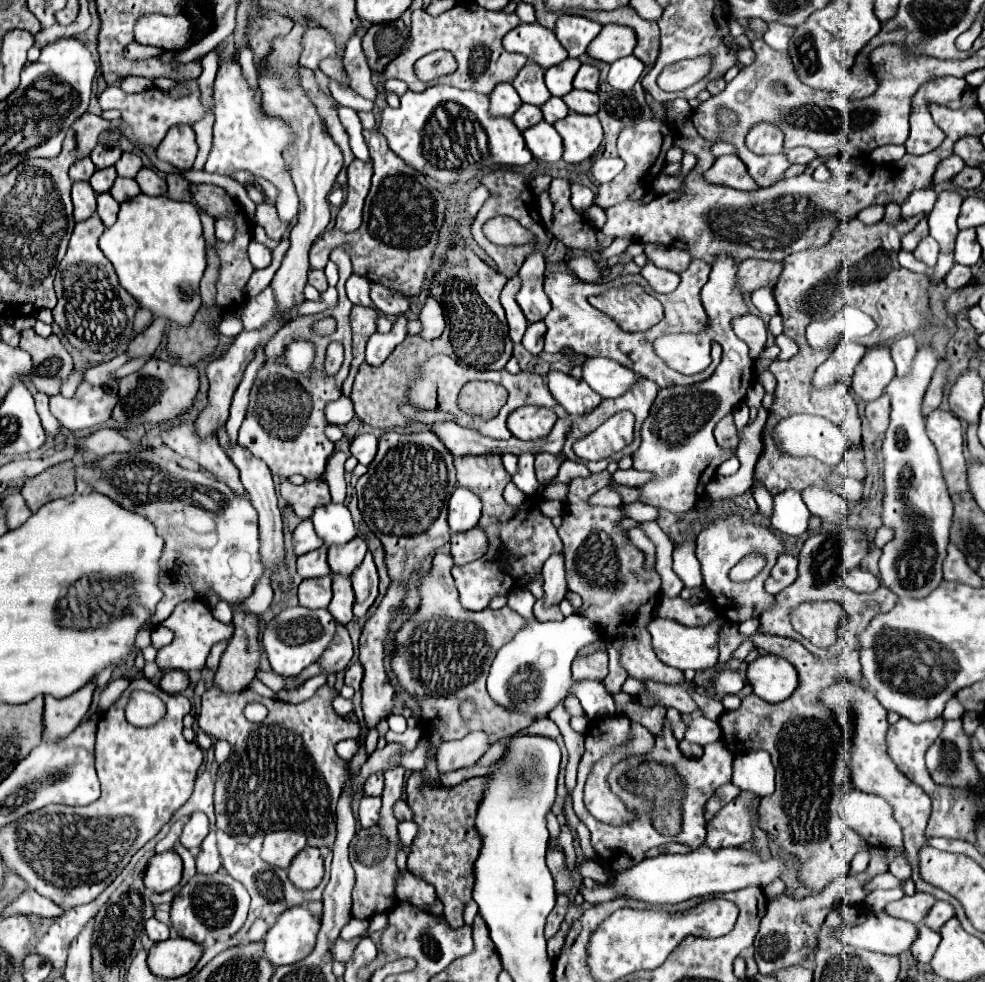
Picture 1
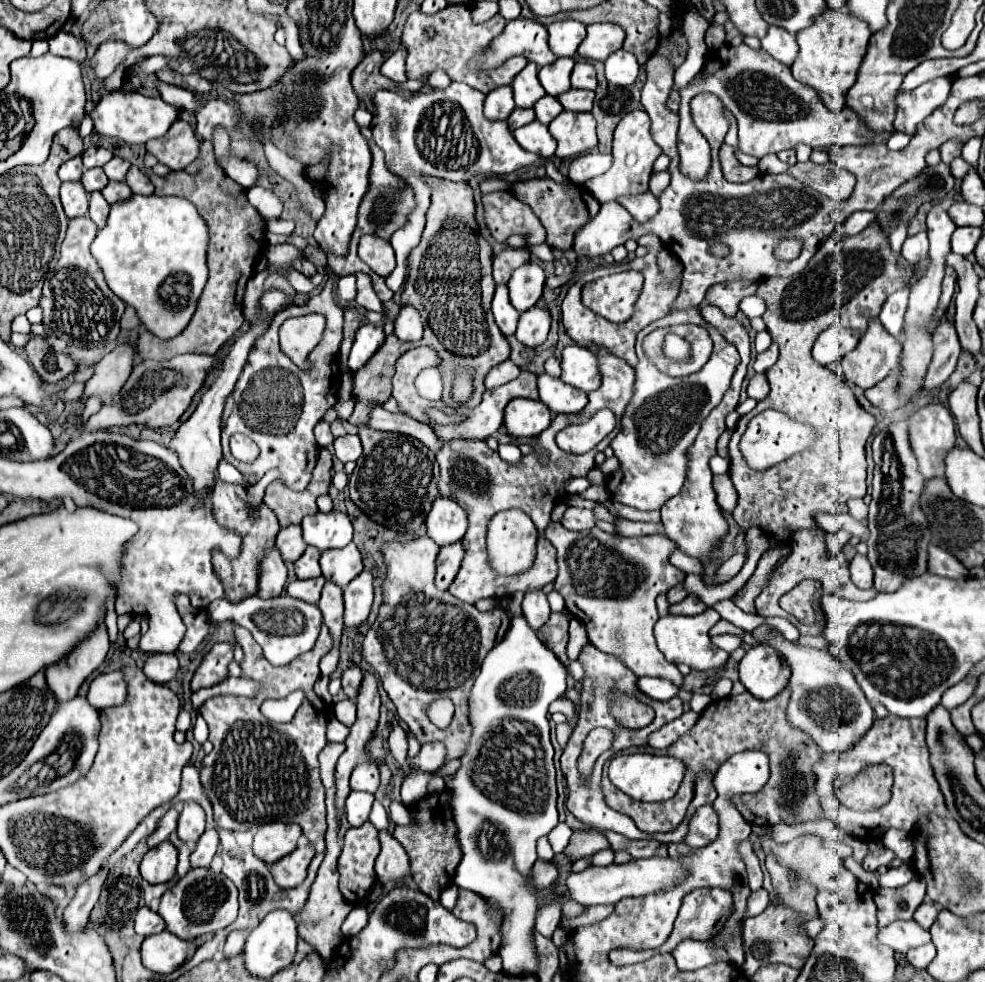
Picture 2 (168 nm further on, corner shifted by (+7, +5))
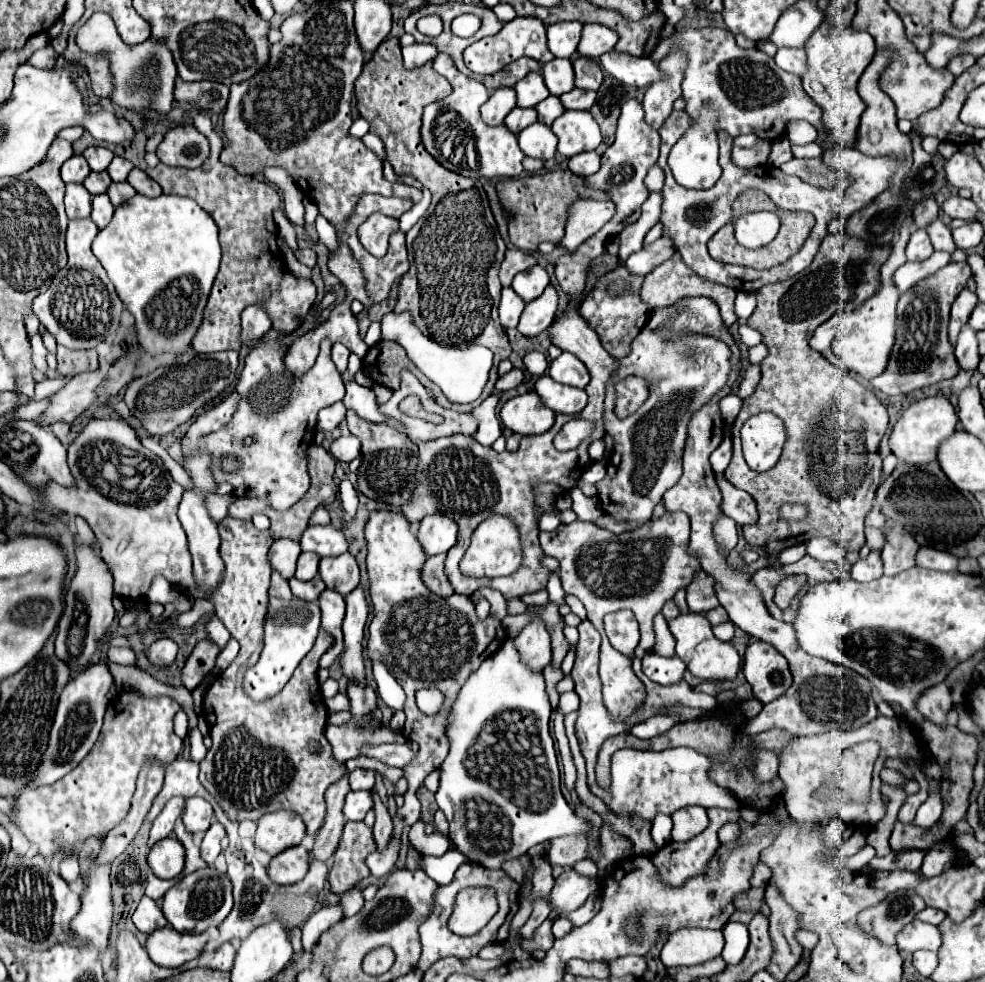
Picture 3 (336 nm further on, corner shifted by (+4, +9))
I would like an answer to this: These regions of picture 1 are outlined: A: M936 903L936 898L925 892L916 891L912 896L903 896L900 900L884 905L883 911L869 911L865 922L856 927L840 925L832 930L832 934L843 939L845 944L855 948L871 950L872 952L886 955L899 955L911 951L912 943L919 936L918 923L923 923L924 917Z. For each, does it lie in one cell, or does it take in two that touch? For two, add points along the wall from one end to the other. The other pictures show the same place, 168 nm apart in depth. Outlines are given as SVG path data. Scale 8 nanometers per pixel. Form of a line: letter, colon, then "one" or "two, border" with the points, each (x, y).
A: two, border (883, 911), (894, 917), (911, 921), (916, 925)

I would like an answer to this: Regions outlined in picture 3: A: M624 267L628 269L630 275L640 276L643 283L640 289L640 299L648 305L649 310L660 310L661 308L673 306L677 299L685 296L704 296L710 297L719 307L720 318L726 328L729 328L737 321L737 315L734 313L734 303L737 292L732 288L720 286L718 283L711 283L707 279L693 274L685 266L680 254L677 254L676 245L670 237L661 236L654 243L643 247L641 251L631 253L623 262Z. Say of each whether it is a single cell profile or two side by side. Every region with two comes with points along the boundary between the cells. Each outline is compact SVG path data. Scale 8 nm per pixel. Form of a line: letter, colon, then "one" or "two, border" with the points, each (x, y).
A: two, border (676, 254), (664, 260), (643, 278)

